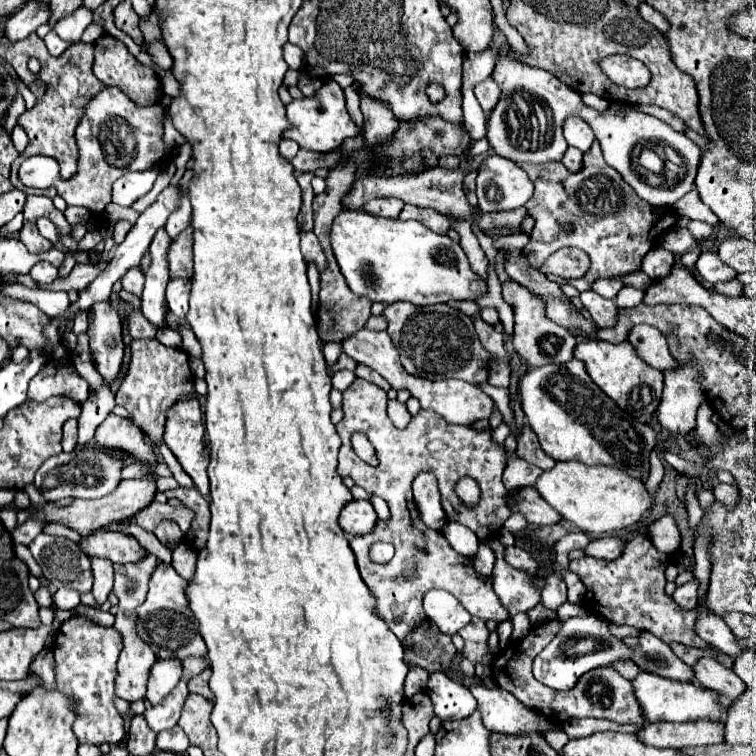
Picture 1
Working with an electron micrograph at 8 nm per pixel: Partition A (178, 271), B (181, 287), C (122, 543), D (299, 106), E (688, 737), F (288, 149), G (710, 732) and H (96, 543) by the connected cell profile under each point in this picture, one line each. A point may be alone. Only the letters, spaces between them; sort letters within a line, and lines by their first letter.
A
B
C H
D
E G
F

